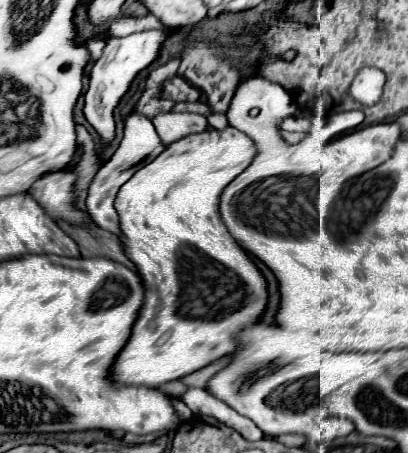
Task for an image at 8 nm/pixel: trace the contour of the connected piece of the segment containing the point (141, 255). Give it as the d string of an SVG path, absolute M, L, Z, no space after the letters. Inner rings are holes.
M226 127L222 131L218 129L206 129L202 133L194 133L194 135L188 135L188 137L182 137L170 145L164 147L164 151L160 155L156 155L148 165L144 165L142 169L138 169L118 191L118 197L116 197L116 211L120 215L120 225L122 225L122 243L124 243L124 249L126 249L126 255L136 263L140 275L142 275L142 281L144 281L144 303L142 303L142 309L138 313L138 319L132 327L132 335L128 339L128 343L124 345L124 349L118 353L116 361L112 363L110 367L110 377L112 381L116 383L116 387L128 387L128 385L144 385L144 387L158 387L160 383L166 383L166 381L174 381L174 379L180 379L184 375L190 375L202 367L206 367L208 363L228 355L234 347L236 347L236 331L242 329L244 325L248 323L254 323L256 319L260 319L264 307L266 307L266 299L268 299L268 293L266 293L266 281L262 277L262 273L258 271L258 267L252 263L252 259L236 245L236 241L230 237L228 229L224 227L220 215L218 215L218 197L222 193L222 189L226 187L228 181L232 181L236 175L240 175L240 171L244 171L252 157L256 155L256 147L252 143L252 139L238 131L236 127Z

